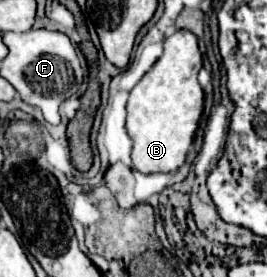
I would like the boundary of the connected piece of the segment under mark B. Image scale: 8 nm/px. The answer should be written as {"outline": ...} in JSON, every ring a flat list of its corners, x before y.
{"outline":[[176,30,172,36,164,38,164,54,134,86,128,98,125,128,134,142,134,170,144,174,172,172,184,164,204,110,204,90,198,82,200,68,202,54,190,30]]}

